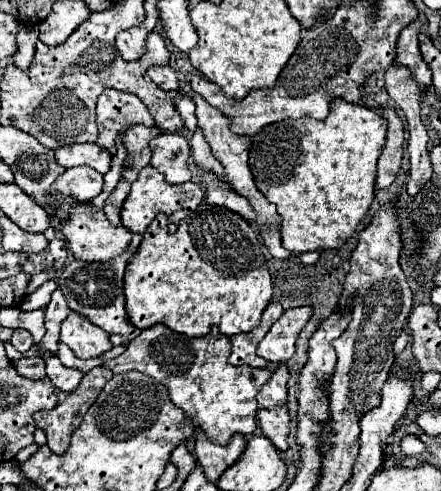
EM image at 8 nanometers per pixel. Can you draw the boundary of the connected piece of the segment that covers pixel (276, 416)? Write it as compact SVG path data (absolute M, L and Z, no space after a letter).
M286 405L272 407L272 409L258 407L256 415L258 415L262 435L268 437L272 445L276 445L276 449L286 451L288 449L288 429L290 429L290 417L288 417Z

